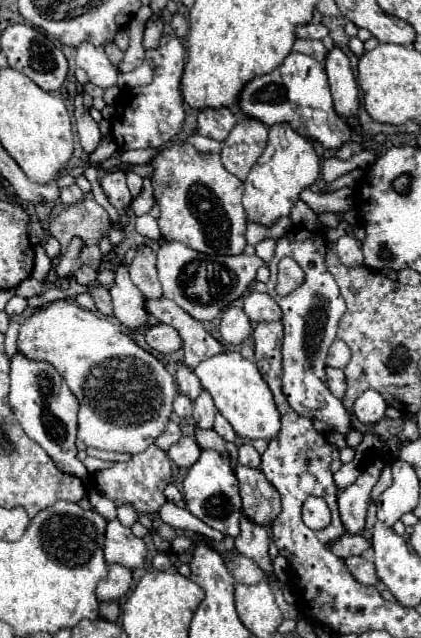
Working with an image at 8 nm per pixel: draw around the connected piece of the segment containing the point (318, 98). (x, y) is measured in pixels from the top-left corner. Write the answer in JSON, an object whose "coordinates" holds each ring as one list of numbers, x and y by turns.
{"coordinates":[[291,51,285,61,269,75,253,77,239,93,237,99,239,111,249,117,265,123,267,127,277,123,291,125,301,137,317,141,327,149,337,149,347,143,351,137,349,125,335,113,333,99,329,93,329,83,325,75,325,65,317,59]]}

